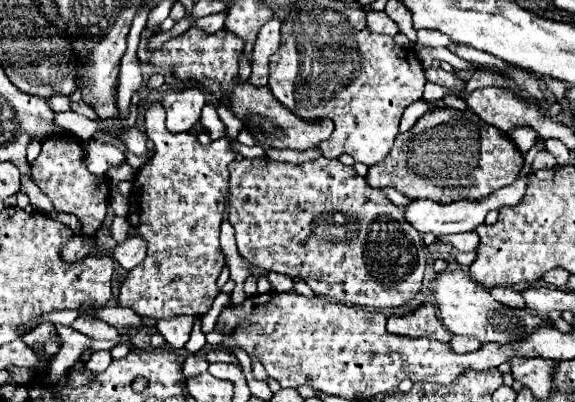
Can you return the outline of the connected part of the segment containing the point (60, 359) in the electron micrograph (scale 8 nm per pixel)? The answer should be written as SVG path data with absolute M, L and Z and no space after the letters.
M55 326L61 340L63 340L63 346L61 350L55 354L55 360L53 364L49 366L49 372L47 372L47 378L53 382L53 378L61 378L65 374L67 368L71 368L83 354L83 350L109 350L111 346L117 346L119 340L93 340L73 328L67 328L67 326Z

